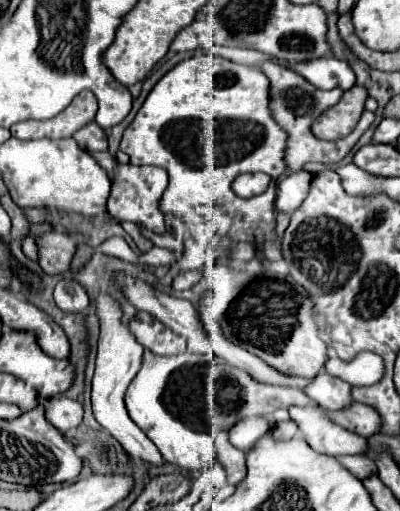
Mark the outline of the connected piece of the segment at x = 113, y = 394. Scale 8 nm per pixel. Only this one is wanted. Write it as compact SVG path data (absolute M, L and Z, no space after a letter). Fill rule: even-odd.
M106 293L96 295L96 317L100 323L100 339L98 339L96 371L94 371L94 379L92 379L94 417L106 431L110 431L122 443L122 447L132 457L140 457L148 463L162 465L164 461L162 461L160 451L156 449L156 445L148 437L144 437L144 431L140 431L136 427L136 423L130 419L126 405L124 405L126 389L128 389L130 381L136 377L136 373L140 371L144 347L136 341L136 337L132 337L132 331L128 329L128 325L122 323L122 315L124 315L124 311L114 297L110 297Z

